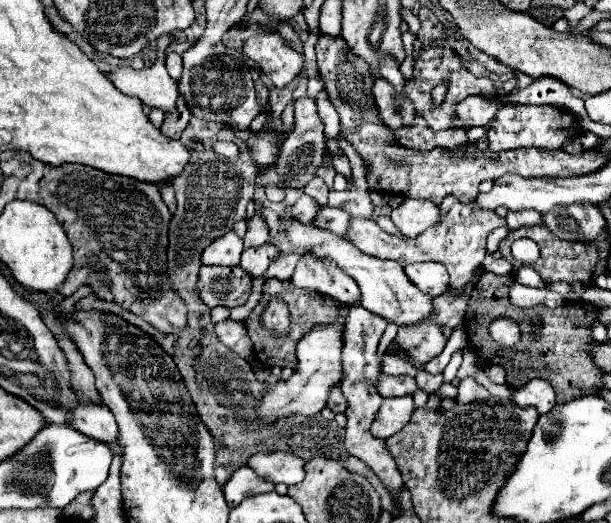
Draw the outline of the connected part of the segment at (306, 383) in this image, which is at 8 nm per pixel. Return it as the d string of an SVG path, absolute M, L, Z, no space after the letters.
M343 305L345 309L339 311L339 317L335 319L335 323L331 323L331 327L315 327L311 329L307 335L303 335L303 339L297 343L297 369L295 373L287 379L287 381L279 381L273 387L267 387L261 395L261 403L257 405L257 413L255 417L261 419L263 425L271 425L277 419L295 415L295 413L303 413L305 417L313 417L317 413L321 413L321 409L327 405L327 395L331 393L331 387L339 385L339 379L343 379L343 363L341 363L341 349L343 349L343 321L347 317L347 307L351 305Z

